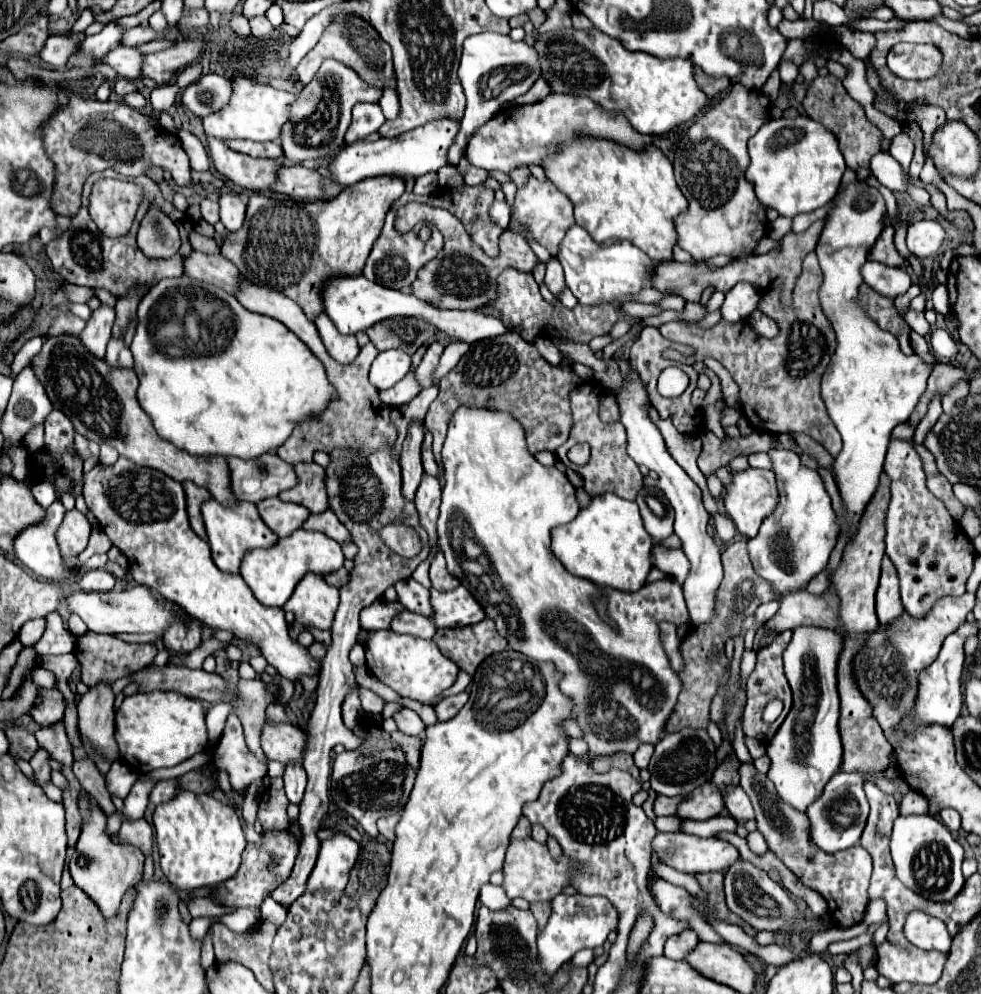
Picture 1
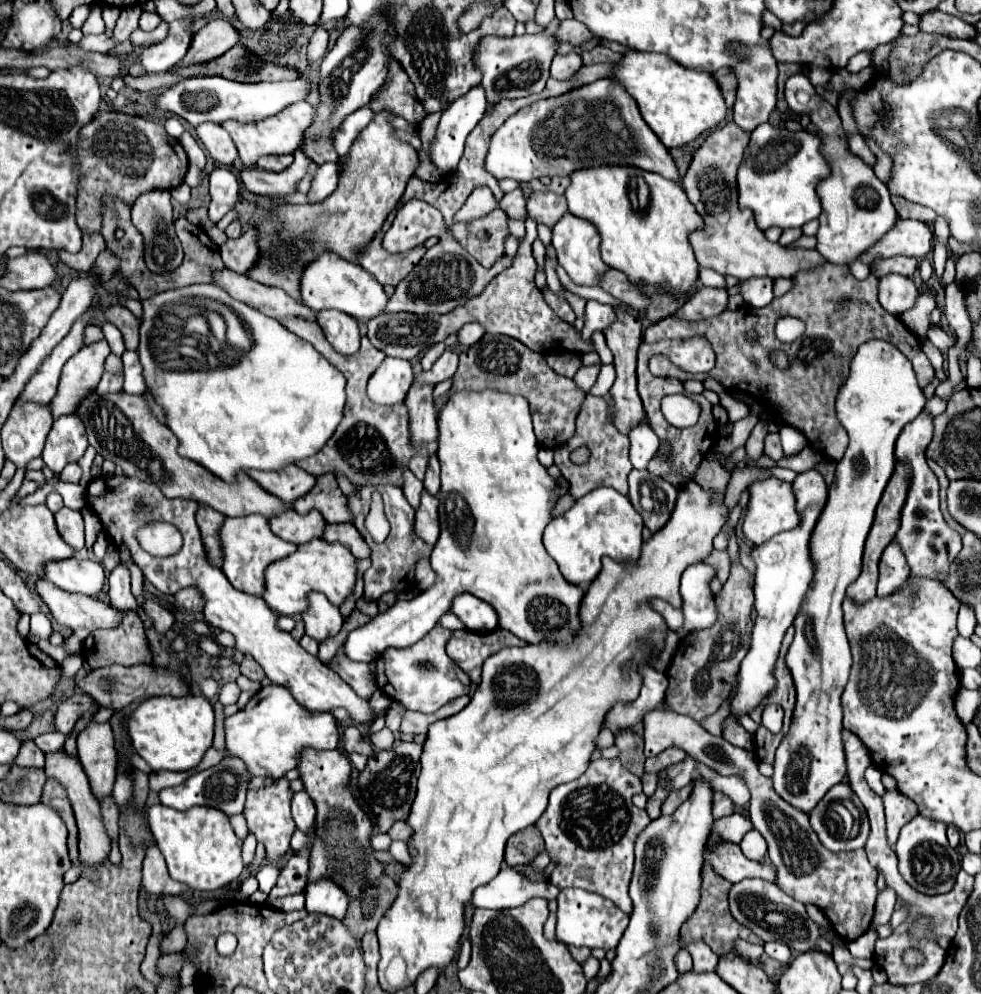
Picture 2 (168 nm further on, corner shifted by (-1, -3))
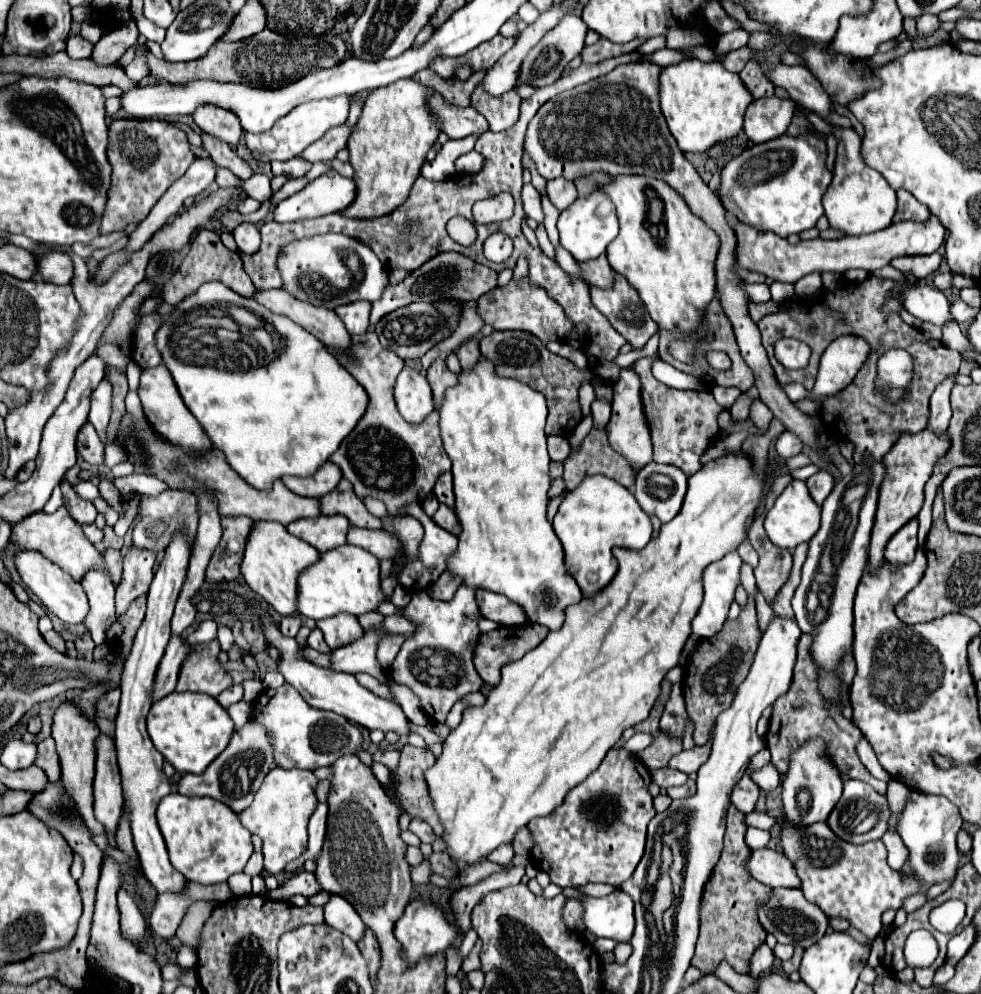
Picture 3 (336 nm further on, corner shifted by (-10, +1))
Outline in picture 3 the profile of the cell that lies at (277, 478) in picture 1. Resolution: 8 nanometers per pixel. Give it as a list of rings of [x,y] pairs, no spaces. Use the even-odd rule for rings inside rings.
[[[326,462],[326,464],[320,466],[320,470],[314,476],[308,476],[308,478],[286,476],[282,482],[284,482],[284,486],[288,490],[292,490],[298,496],[318,498],[318,496],[324,496],[330,490],[334,490],[336,484],[340,482],[340,478],[342,478],[340,468],[336,464],[332,464],[332,462]]]

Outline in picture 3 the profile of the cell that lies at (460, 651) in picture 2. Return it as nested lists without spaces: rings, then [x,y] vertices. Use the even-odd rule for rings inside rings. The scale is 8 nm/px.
[[[500,626],[492,632],[480,634],[474,646],[474,666],[480,678],[496,686],[500,682],[500,668],[512,660],[522,658],[528,650],[538,646],[548,636],[544,626]]]

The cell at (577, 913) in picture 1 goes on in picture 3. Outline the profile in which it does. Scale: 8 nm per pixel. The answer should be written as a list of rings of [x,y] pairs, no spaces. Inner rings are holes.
[[[614,890],[606,898],[580,896],[580,904],[584,908],[582,920],[588,932],[596,938],[630,942],[634,932],[634,902],[626,892]]]

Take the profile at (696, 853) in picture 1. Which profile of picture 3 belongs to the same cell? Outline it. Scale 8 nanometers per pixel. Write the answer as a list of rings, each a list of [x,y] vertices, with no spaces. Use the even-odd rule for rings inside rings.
[[[770,848],[754,850],[748,856],[746,868],[754,880],[758,880],[766,886],[772,886],[772,888],[778,888],[778,886],[798,888],[800,886],[800,880],[796,876],[790,860],[782,852],[776,852]]]

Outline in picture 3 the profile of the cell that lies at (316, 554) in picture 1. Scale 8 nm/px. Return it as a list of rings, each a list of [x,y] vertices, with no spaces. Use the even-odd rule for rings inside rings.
[[[344,544],[334,550],[320,552],[318,562],[314,562],[308,570],[300,572],[298,598],[296,598],[298,614],[312,620],[320,620],[330,618],[338,612],[348,612],[354,616],[372,612],[384,600],[378,574],[380,574],[378,558],[362,550],[360,546]]]

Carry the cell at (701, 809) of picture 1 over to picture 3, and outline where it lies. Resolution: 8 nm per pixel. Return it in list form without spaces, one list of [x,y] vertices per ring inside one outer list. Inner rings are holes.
[[[744,776],[744,778],[734,786],[730,800],[732,800],[732,806],[736,806],[742,814],[748,814],[748,812],[754,810],[758,796],[760,796],[760,788],[752,782],[750,776]]]

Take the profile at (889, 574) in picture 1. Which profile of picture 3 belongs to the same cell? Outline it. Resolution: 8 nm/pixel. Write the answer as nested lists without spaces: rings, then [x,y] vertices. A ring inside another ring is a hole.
[[[914,518],[912,522],[908,522],[906,526],[902,526],[888,542],[886,546],[886,562],[890,566],[906,566],[908,562],[912,562],[912,558],[916,556],[916,532],[918,532],[918,520]]]

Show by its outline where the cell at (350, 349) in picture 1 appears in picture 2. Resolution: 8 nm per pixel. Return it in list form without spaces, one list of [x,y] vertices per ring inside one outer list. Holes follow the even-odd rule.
[[[321,310],[317,314],[317,324],[325,332],[325,338],[333,344],[333,348],[345,356],[355,354],[359,350],[359,328],[357,320],[339,310]]]

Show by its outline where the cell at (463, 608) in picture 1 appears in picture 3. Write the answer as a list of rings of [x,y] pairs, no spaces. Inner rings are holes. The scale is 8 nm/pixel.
[[[478,590],[476,602],[478,602],[480,614],[488,620],[494,620],[500,626],[520,626],[526,622],[524,610],[516,606],[512,600],[506,600],[502,594]]]

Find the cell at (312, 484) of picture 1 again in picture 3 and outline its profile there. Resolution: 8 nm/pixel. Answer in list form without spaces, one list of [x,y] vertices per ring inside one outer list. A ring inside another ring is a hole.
[[[346,478],[340,480],[340,486],[336,486],[332,494],[324,494],[324,498],[318,500],[322,514],[342,514],[350,520],[352,526],[360,528],[380,528],[380,518],[366,510],[364,502],[354,494],[352,484]]]

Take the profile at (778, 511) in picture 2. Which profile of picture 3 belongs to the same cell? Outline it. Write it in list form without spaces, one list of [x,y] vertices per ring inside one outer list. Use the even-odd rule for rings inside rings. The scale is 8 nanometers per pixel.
[[[792,480],[786,490],[776,498],[772,510],[766,514],[764,528],[768,538],[780,548],[796,548],[802,542],[808,542],[820,528],[820,506],[810,498],[806,482]]]

